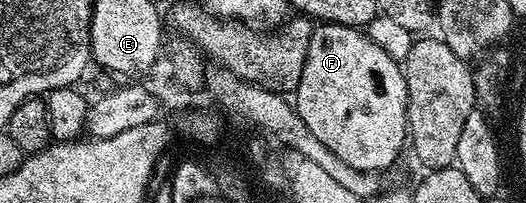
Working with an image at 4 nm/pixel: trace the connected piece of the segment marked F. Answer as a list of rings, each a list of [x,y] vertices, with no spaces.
[[[321,23],[314,28],[295,90],[296,97],[295,108],[303,123],[307,123],[307,131],[311,131],[323,147],[335,151],[343,163],[351,163],[351,167],[359,167],[359,171],[386,171],[396,163],[401,148],[404,145],[406,148],[409,120],[405,114],[407,83],[404,68],[360,28],[332,23]]]

